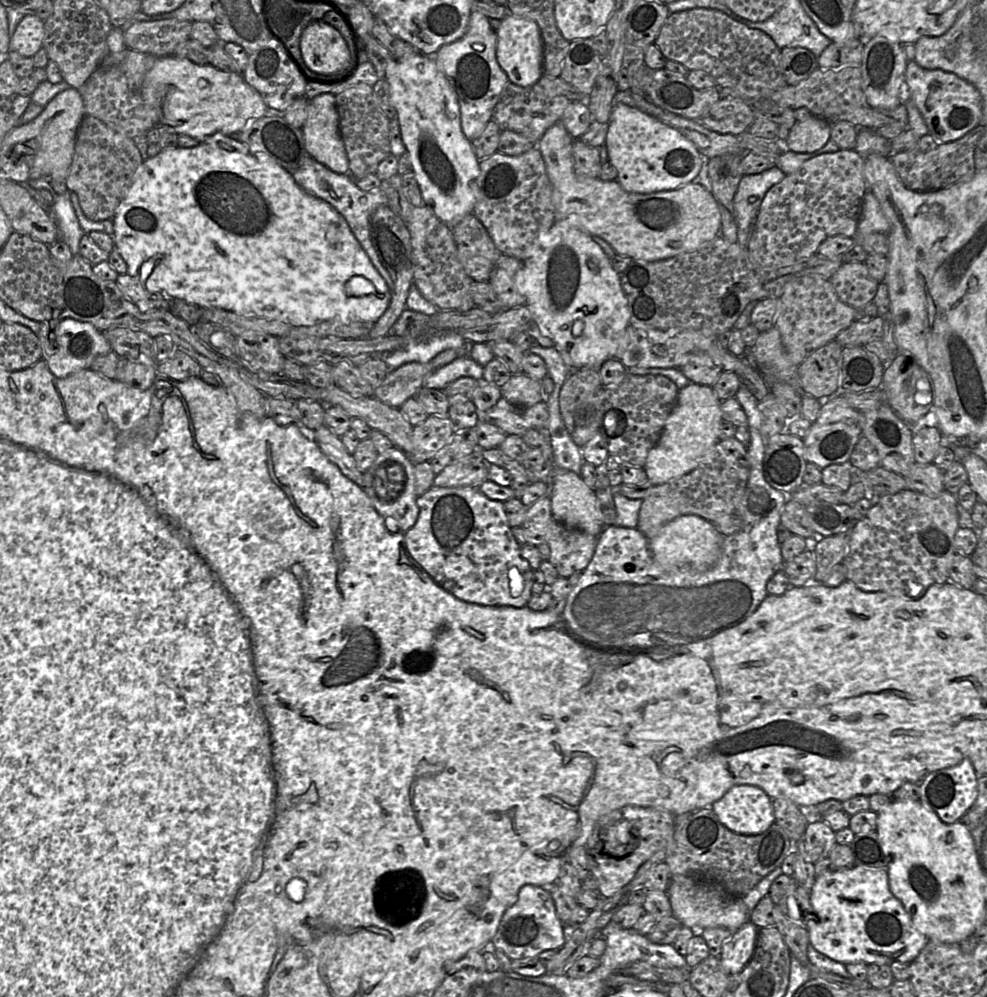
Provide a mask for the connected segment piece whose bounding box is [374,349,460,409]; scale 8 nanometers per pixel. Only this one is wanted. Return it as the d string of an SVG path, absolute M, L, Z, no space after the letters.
M448 349L427 363L404 364L387 374L381 385L374 389L374 397L390 407L399 409L406 400L415 397L423 387L425 378L459 356L458 350Z

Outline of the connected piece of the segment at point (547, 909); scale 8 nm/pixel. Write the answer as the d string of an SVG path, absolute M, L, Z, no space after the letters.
M525 885L520 889L516 903L505 911L491 940L491 948L501 950L511 960L519 960L537 958L547 950L559 950L565 943L565 924L557 916L548 888Z

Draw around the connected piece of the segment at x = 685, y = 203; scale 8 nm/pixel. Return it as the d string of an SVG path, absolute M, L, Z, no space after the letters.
M559 121L551 126L537 143L552 185L553 204L558 219L568 221L591 236L604 239L617 254L629 256L633 260L668 259L694 251L703 243L720 236L719 204L712 193L698 182L687 183L675 190L639 194L626 192L617 180L603 181L600 178L579 177L574 171L573 140L574 138L568 133L562 121Z

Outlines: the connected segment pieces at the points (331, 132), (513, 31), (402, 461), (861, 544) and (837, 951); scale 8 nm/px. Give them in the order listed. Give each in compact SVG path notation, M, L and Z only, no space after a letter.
M323 93L311 99L302 127L309 156L338 174L349 174L349 161L339 130L335 95Z
M508 13L500 23L497 33L497 62L508 76L509 82L521 87L532 86L543 76L544 47L536 22Z
M393 447L376 457L372 466L364 473L363 490L385 520L397 521L400 532L406 533L414 526L419 514L414 463L402 450Z
M905 489L895 494L881 496L879 502L872 506L864 518L855 522L852 527L851 539L846 555L841 562L846 568L846 580L853 582L859 589L865 592L889 592L895 596L903 597L908 595L916 598L922 591L931 585L942 585L949 582L949 569L956 554L954 536L959 526L960 507L954 491L945 489L936 497L930 497L920 492Z
M861 866L835 869L817 876L810 890L817 921L806 921L810 945L843 964L911 963L928 942L918 932L901 901L890 891L886 869Z

